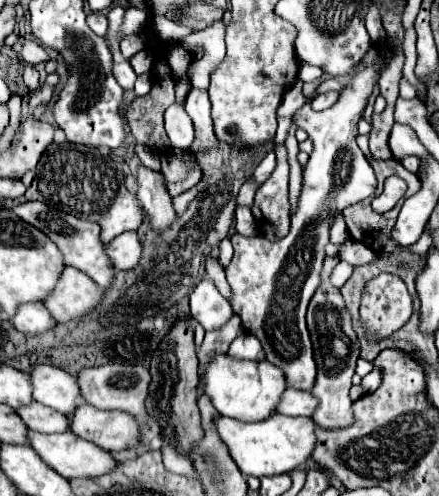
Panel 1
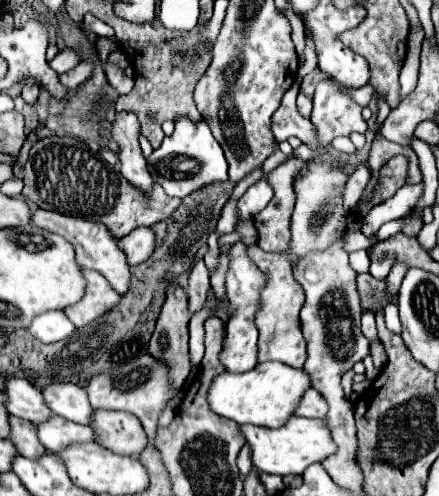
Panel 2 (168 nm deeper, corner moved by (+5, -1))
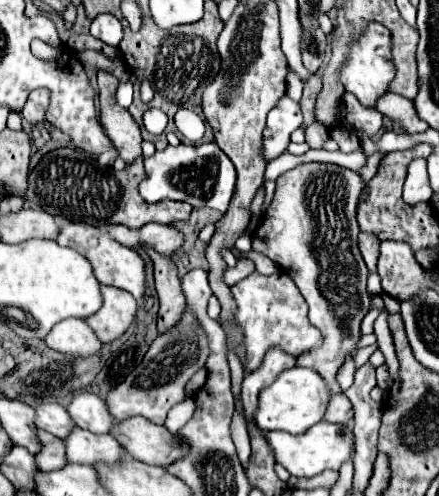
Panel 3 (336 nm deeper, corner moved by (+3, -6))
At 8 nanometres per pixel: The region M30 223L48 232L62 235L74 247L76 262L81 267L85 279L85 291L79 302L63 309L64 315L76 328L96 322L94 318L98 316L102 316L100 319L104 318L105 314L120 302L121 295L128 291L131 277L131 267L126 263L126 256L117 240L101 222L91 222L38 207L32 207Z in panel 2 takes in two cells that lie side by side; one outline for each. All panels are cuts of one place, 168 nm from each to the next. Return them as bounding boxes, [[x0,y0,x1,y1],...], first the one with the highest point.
[[30,207,131,295],[63,268,121,328]]

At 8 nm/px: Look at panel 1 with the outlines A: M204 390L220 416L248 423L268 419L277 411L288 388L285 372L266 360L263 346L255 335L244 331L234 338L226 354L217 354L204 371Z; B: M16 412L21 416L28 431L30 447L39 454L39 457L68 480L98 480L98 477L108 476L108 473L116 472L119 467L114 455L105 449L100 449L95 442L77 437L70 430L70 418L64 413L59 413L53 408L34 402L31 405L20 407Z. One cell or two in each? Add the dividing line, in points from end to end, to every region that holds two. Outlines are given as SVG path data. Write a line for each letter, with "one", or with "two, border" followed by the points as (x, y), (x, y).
A: two, border (226, 354), (237, 359), (265, 360)
B: two, border (30, 430), (44, 433), (69, 430)

